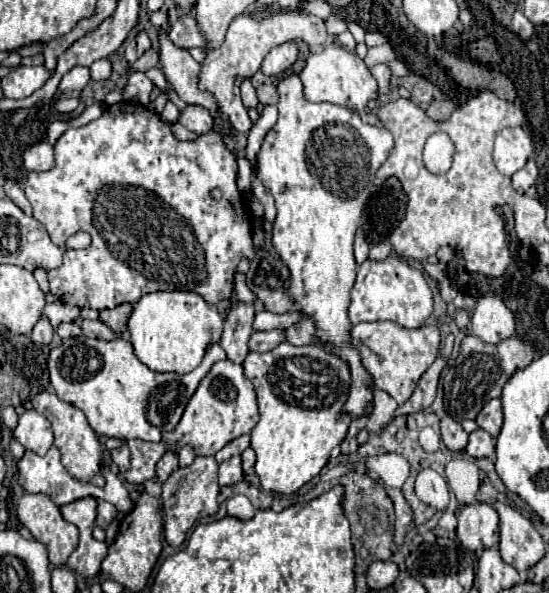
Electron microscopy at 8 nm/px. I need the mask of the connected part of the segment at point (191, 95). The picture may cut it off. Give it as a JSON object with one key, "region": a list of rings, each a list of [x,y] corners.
{"region":[[[159,31],[159,43],[161,43],[161,53],[159,53],[161,69],[169,85],[173,85],[173,89],[185,103],[205,105],[205,109],[209,109],[211,115],[215,117],[215,129],[221,133],[223,119],[217,113],[219,111],[217,103],[213,101],[213,97],[209,97],[209,93],[197,89],[197,69],[201,69],[201,65],[189,53],[173,45],[165,31]]]}

